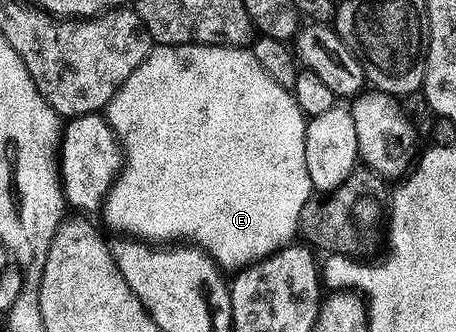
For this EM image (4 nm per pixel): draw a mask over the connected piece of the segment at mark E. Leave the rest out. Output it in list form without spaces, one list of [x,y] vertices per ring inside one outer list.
[[[153,44],[153,46],[152,46],[152,49],[151,49],[151,50],[150,50],[150,51],[149,51],[149,52],[148,52],[148,54],[147,54],[147,55],[146,55],[146,59],[142,59],[142,63],[141,63],[141,64],[140,64],[140,65],[139,65],[139,67],[138,67],[138,68],[136,68],[136,70],[134,70],[134,72],[132,72],[132,74],[131,74],[131,75],[130,75],[130,79],[126,79],[126,83],[122,83],[122,87],[121,87],[121,88],[120,88],[120,89],[119,89],[119,91],[118,91],[118,92],[116,92],[116,94],[114,94],[114,95],[113,95],[113,96],[112,96],[112,101],[111,101],[111,103],[109,103],[109,104],[108,104],[108,106],[106,106],[106,120],[107,120],[107,123],[108,123],[108,126],[109,126],[109,127],[110,127],[110,128],[111,128],[111,129],[112,129],[112,133],[113,133],[113,135],[115,135],[115,136],[116,136],[116,139],[117,139],[117,141],[119,141],[119,143],[120,143],[120,153],[121,153],[121,154],[122,154],[122,158],[123,158],[123,157],[124,157],[124,169],[123,169],[123,165],[122,165],[122,168],[121,168],[121,169],[120,169],[120,170],[119,170],[119,172],[117,172],[117,174],[116,174],[116,179],[115,179],[115,181],[113,181],[113,182],[112,182],[112,184],[111,184],[111,186],[110,186],[110,188],[109,188],[109,189],[108,189],[108,190],[107,190],[107,193],[106,193],[106,196],[105,196],[105,198],[104,198],[104,200],[103,200],[103,202],[102,202],[102,214],[103,214],[103,213],[104,213],[104,217],[105,217],[105,219],[106,219],[106,220],[108,220],[108,221],[109,221],[109,223],[110,223],[110,224],[112,224],[112,225],[113,225],[113,227],[114,227],[114,228],[116,228],[116,229],[117,229],[117,231],[118,231],[118,232],[120,232],[120,233],[124,233],[124,234],[120,234],[120,235],[127,235],[127,236],[128,236],[128,237],[129,237],[129,238],[132,238],[132,239],[139,239],[139,240],[141,240],[141,241],[143,241],[143,242],[145,242],[145,243],[187,243],[187,244],[188,244],[188,245],[189,245],[189,246],[192,246],[192,247],[195,247],[195,248],[198,248],[198,249],[202,249],[202,250],[204,250],[204,252],[205,252],[205,253],[207,253],[207,254],[208,254],[208,256],[209,256],[209,257],[211,257],[211,258],[212,258],[212,260],[213,260],[213,261],[215,261],[215,262],[216,262],[216,264],[217,264],[217,265],[219,265],[219,266],[220,266],[220,268],[221,268],[221,270],[224,270],[224,271],[229,271],[229,270],[228,270],[228,269],[232,269],[232,270],[231,270],[231,271],[239,271],[239,270],[241,270],[241,269],[245,269],[245,268],[247,268],[247,266],[248,266],[248,265],[253,265],[253,264],[255,264],[255,262],[256,262],[256,261],[260,261],[260,260],[261,260],[261,259],[263,259],[263,257],[268,257],[268,256],[269,256],[269,255],[270,255],[270,254],[271,254],[271,253],[277,253],[277,251],[278,251],[278,250],[279,250],[279,249],[283,249],[283,248],[284,248],[284,246],[286,246],[286,245],[290,245],[290,244],[293,244],[293,241],[294,241],[294,238],[295,238],[295,237],[292,237],[292,236],[294,236],[294,235],[295,235],[295,236],[297,236],[297,233],[298,233],[298,230],[299,230],[299,227],[300,227],[300,216],[301,216],[301,215],[302,215],[302,207],[303,207],[303,206],[304,206],[304,204],[306,204],[306,203],[307,203],[307,202],[308,202],[308,200],[310,200],[310,199],[311,199],[311,197],[312,197],[312,196],[314,196],[314,190],[313,190],[313,187],[312,187],[312,184],[311,184],[311,183],[310,183],[310,171],[306,171],[306,143],[305,143],[305,142],[304,142],[304,126],[305,126],[305,124],[306,124],[306,118],[305,118],[305,115],[304,115],[304,112],[302,112],[302,110],[300,110],[300,108],[299,108],[299,107],[298,107],[298,103],[297,103],[297,102],[296,102],[296,101],[295,101],[295,100],[294,100],[294,98],[293,98],[293,97],[292,97],[292,95],[291,95],[291,92],[289,92],[289,90],[287,90],[287,89],[283,89],[283,88],[282,88],[282,87],[278,87],[278,83],[274,83],[274,79],[270,79],[270,75],[266,75],[266,70],[264,70],[264,68],[263,68],[263,67],[262,67],[262,63],[258,63],[258,59],[254,59],[254,55],[253,55],[253,54],[252,54],[252,50],[251,50],[251,48],[248,48],[248,47],[241,47],[241,46],[238,46],[238,45],[157,45],[157,44]]]

